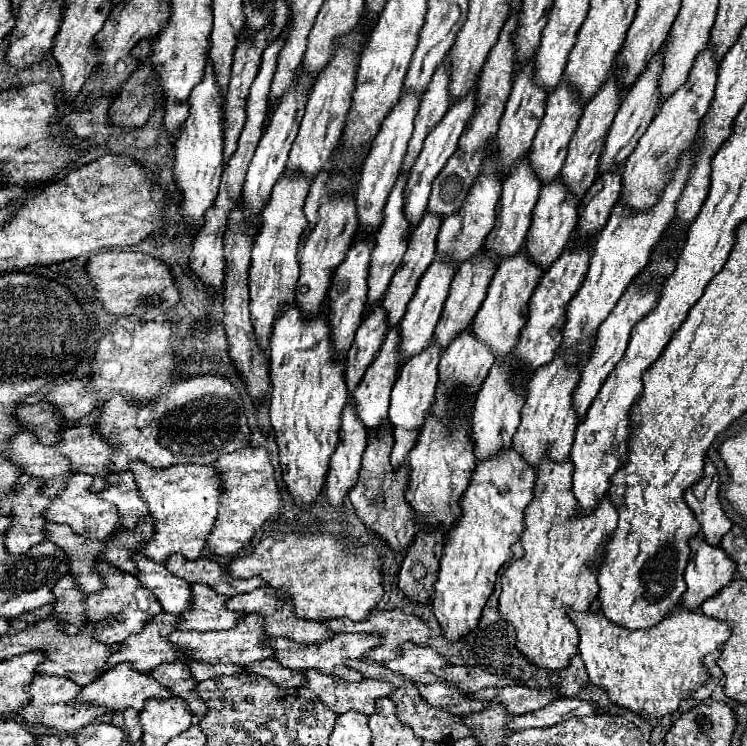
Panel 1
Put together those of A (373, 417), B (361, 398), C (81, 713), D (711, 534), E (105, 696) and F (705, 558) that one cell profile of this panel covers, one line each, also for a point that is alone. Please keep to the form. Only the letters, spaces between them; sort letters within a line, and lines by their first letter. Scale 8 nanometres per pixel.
A B
C
D
E
F

